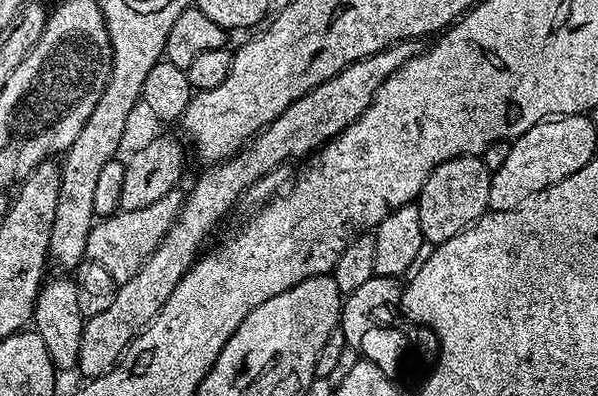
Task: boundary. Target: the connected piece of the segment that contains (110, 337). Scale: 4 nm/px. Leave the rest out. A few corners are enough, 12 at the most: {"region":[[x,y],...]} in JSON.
{"region":[[394,47],[300,95],[206,167],[178,220],[100,315],[77,368],[102,377],[156,319],[202,240],[285,161],[343,133],[398,69]]}

